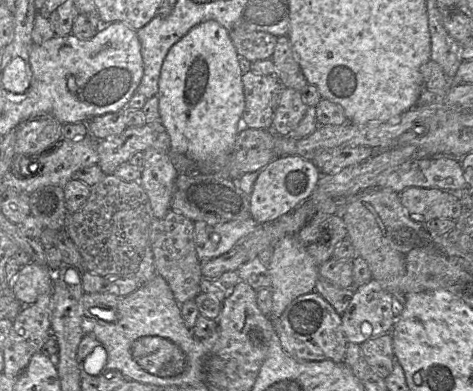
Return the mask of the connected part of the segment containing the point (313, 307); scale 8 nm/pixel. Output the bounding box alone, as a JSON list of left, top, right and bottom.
[274,291,348,361]

